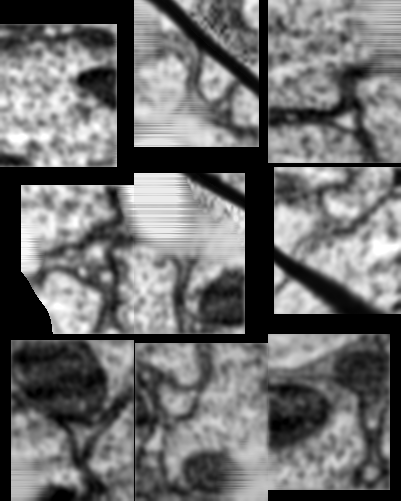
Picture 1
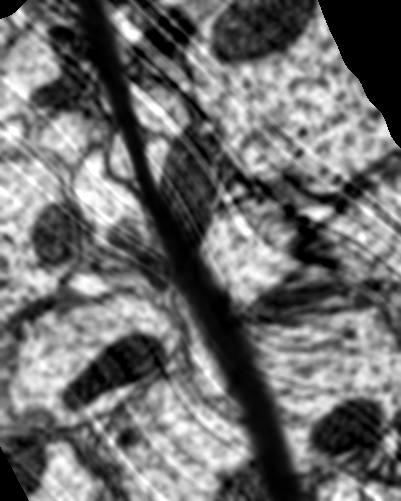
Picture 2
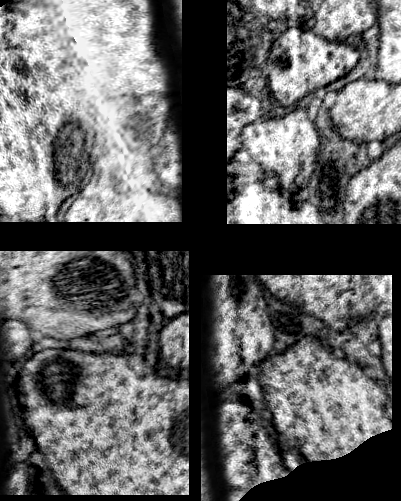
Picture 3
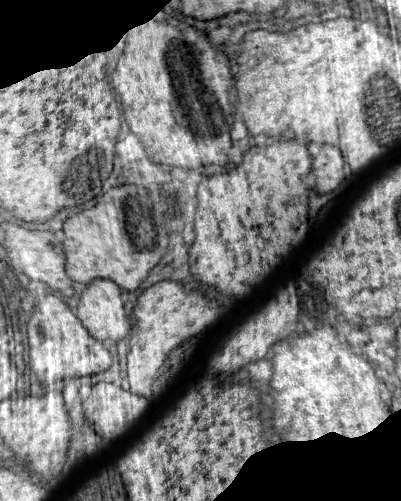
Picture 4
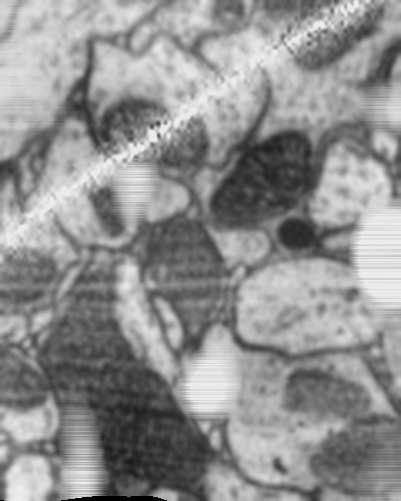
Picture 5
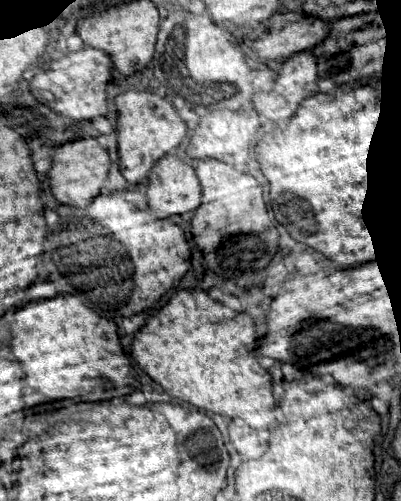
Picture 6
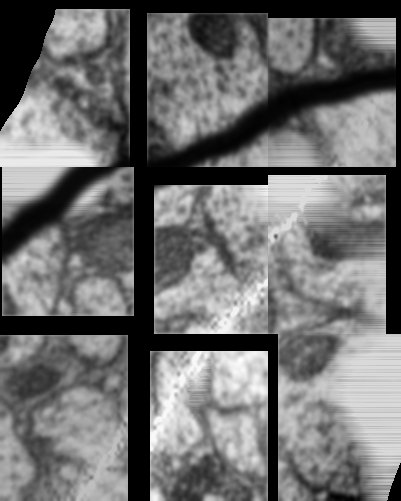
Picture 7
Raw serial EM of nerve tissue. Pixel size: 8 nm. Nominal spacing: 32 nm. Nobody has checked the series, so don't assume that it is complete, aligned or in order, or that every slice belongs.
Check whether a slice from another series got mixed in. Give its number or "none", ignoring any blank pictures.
5

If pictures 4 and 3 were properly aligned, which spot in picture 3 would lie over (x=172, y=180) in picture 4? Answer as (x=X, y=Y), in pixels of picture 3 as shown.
(x=134, y=107)

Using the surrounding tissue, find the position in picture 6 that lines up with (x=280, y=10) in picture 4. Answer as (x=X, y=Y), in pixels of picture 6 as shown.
(x=390, y=453)

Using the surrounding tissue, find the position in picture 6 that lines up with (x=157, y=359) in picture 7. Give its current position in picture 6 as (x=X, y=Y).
(x=125, y=162)

